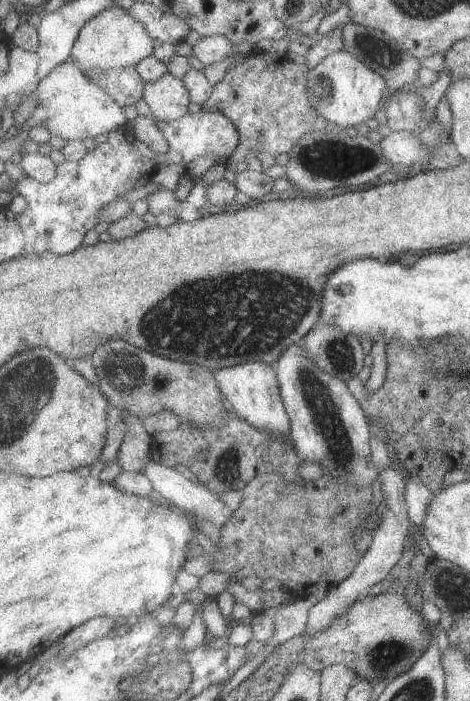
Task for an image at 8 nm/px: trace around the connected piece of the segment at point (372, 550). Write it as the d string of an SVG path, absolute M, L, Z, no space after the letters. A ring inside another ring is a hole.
M390 464L380 471L380 486L383 498L386 500L386 511L383 513L382 523L373 534L373 543L365 552L355 572L327 594L321 601L314 604L310 610L310 619L305 635L314 635L325 630L333 619L341 616L352 604L355 604L363 596L367 596L367 590L379 582L387 579L390 570L401 560L401 554L405 550L405 537L409 537L412 520L408 511L408 502L405 498L406 477L399 468Z

